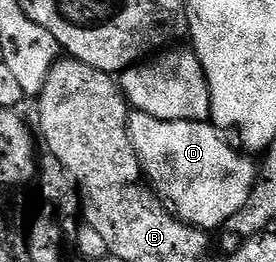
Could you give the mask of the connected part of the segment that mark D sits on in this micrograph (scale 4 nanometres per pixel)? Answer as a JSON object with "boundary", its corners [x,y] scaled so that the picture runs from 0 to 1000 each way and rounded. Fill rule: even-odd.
{"boundary":[[[486,424],[471,447],[471,519],[500,607],[514,618],[514,664],[536,687],[540,710],[612,779],[663,851],[728,866],[750,889],[772,885],[772,866],[815,870],[830,836],[891,790],[942,664],[928,622],[906,611],[917,603],[888,573],[859,557],[848,565],[801,511],[815,515],[761,462],[594,462],[518,424]]]}

